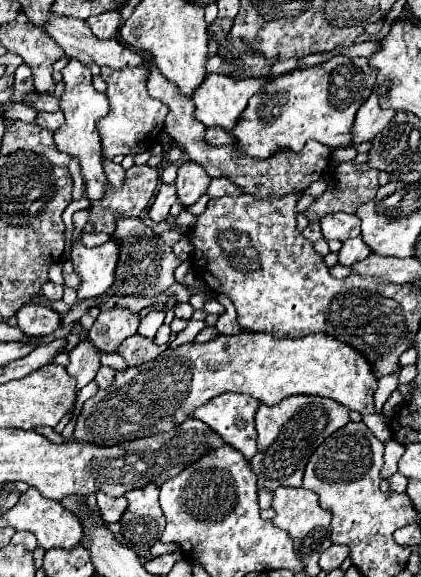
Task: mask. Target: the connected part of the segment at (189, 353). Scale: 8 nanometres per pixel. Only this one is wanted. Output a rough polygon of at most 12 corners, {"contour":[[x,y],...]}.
{"contour":[[328,334],[166,348],[88,398],[74,440],[168,432],[224,392],[374,414],[368,362]]}

